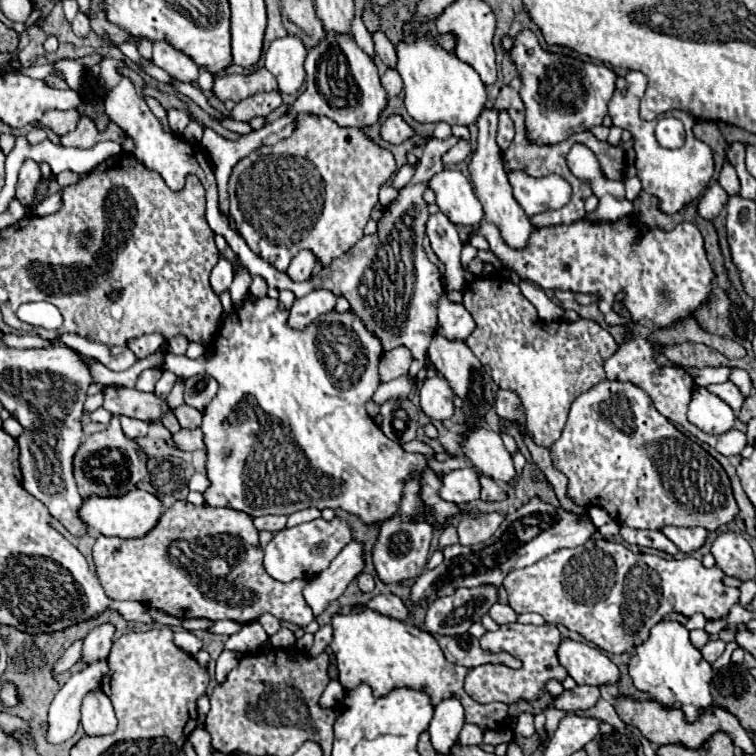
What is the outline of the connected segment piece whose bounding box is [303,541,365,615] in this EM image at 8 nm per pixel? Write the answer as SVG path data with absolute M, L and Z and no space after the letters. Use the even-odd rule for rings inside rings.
M351 541L341 553L331 561L329 569L315 575L303 589L307 605L313 609L313 615L319 615L329 601L337 599L349 581L353 581L365 567L365 543Z

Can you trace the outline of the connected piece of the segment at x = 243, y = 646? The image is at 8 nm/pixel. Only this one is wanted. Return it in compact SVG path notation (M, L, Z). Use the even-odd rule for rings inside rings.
M257 621L245 623L239 633L235 633L227 639L225 649L237 651L237 653L247 653L249 649L259 649L267 639L269 639L269 635L265 633L265 629Z

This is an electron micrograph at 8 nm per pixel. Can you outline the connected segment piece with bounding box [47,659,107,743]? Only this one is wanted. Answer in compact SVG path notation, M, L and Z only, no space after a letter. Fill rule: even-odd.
M107 659L83 665L83 669L75 671L71 679L61 687L49 707L49 743L63 743L73 737L81 717L81 699L87 691L99 687L103 675L107 675Z

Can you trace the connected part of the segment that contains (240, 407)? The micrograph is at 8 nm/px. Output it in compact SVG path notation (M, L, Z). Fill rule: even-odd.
M267 295L255 301L243 299L241 307L231 307L211 343L209 357L203 355L191 361L189 357L165 353L165 369L177 377L187 379L195 373L207 373L219 383L219 391L205 409L201 423L209 457L207 473L211 479L211 487L203 493L205 503L245 511L251 517L291 515L307 507L341 507L359 515L365 523L379 523L395 515L409 473L413 469L425 469L421 499L433 507L427 519L431 523L447 523L459 509L437 495L441 481L427 467L425 457L407 453L401 445L387 439L365 411L367 399L379 387L377 365L381 357L383 347L379 339L367 331L367 323L353 311L337 313L333 309L327 315L319 315L303 331L295 331L283 321L283 309L279 309L277 299Z

